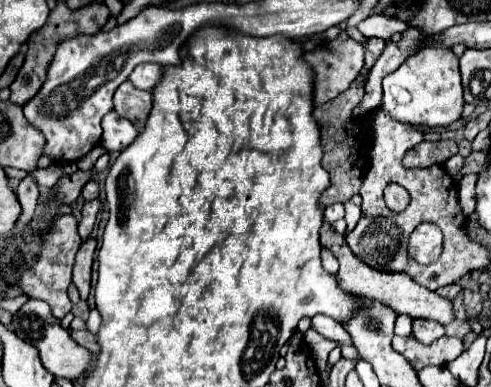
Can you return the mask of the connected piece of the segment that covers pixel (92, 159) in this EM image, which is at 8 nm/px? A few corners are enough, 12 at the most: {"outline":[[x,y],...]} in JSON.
{"outline":[[96,145],[90,153],[78,159],[82,171],[90,171],[100,155],[102,145]]}

